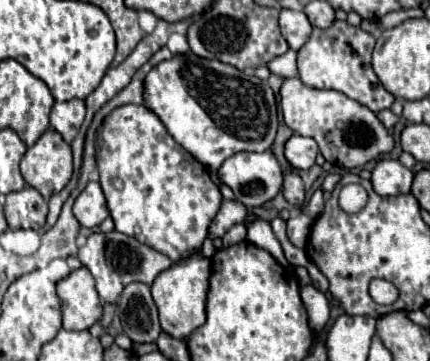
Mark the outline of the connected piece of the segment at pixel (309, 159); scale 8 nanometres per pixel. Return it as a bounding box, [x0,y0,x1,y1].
[286,135,318,169]

